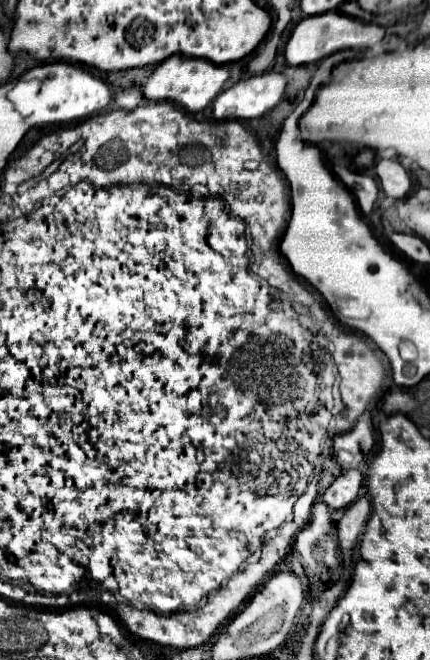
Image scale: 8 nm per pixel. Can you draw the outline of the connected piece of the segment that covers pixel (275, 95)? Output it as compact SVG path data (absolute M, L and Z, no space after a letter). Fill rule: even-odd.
M275 71L243 79L217 95L217 99L213 101L213 115L215 119L261 117L283 99L285 87L285 75Z

